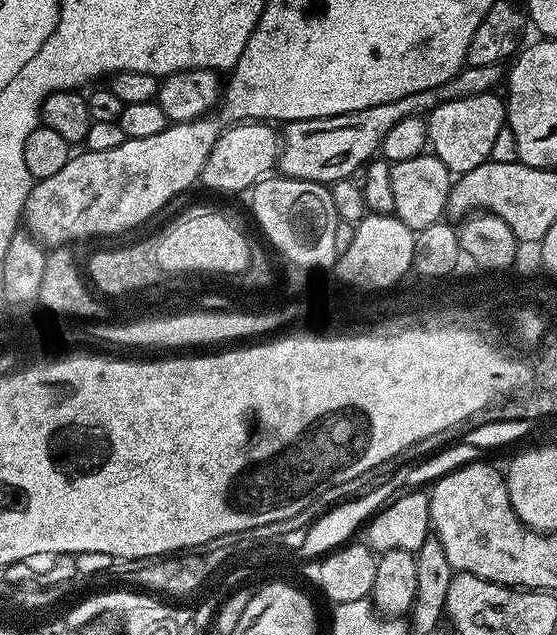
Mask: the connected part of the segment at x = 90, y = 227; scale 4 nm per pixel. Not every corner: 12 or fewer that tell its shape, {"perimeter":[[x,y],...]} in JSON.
{"perimeter":[[213,115],[37,181],[24,224],[46,246],[105,238],[199,183]]}

